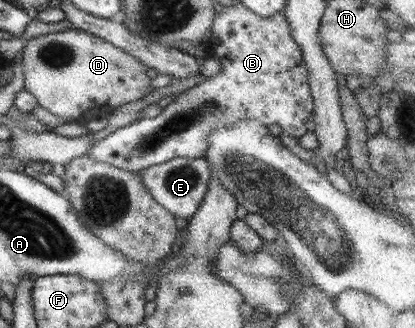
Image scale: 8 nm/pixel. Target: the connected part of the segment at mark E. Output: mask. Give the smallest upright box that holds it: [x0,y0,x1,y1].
[141,158,209,218]

